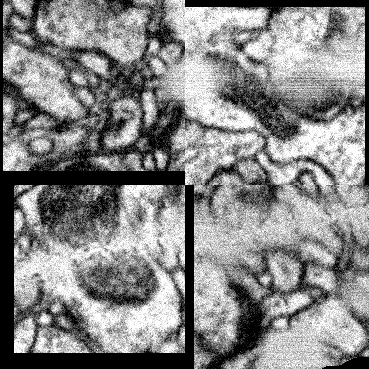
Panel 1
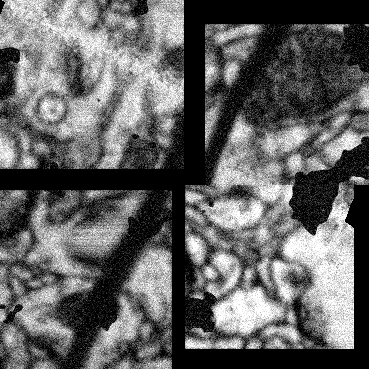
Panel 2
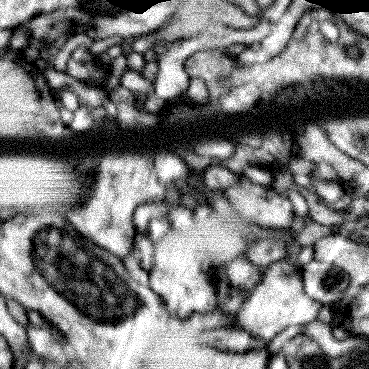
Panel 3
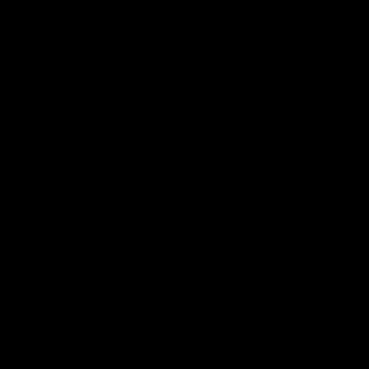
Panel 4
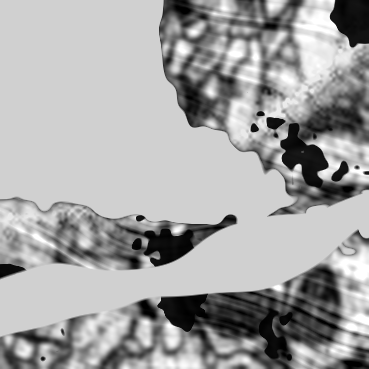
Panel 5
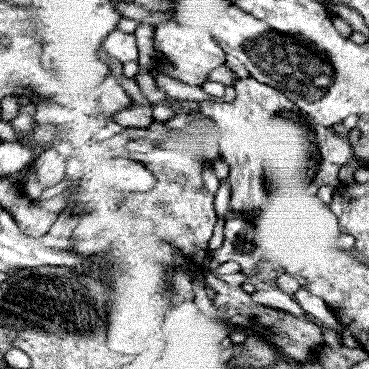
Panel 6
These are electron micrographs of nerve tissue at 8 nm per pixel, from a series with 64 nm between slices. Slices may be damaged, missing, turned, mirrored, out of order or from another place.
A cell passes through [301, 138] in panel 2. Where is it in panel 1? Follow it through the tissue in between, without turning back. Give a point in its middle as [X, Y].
[195, 153]

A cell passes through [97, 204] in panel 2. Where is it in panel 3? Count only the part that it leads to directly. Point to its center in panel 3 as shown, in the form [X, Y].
[97, 172]

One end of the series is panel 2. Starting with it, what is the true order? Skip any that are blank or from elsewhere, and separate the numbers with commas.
2, 3, 6, 1, 5

